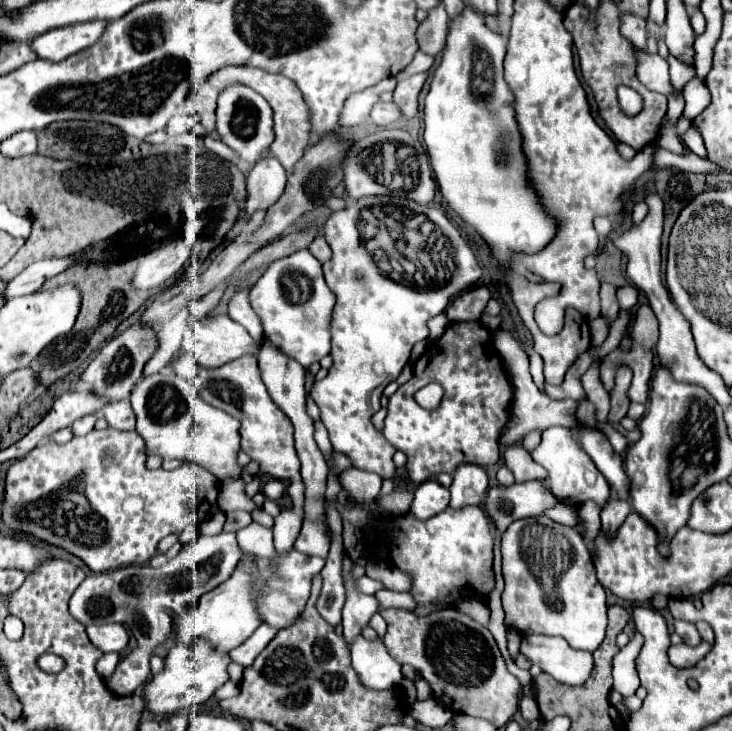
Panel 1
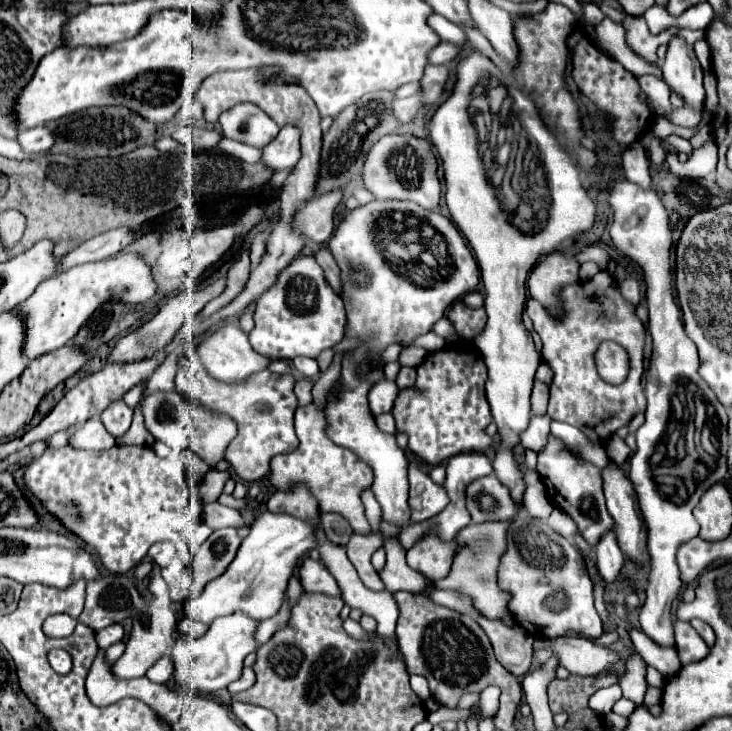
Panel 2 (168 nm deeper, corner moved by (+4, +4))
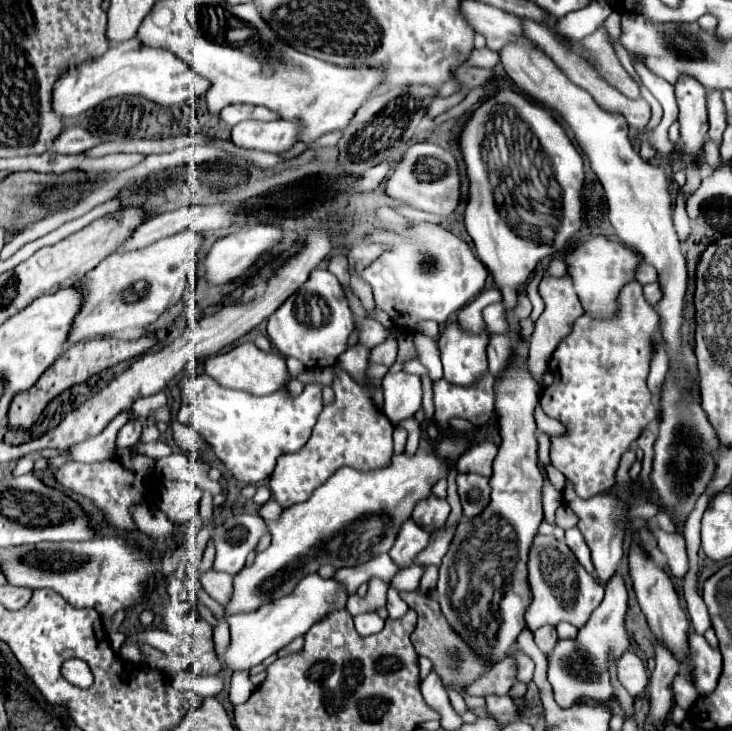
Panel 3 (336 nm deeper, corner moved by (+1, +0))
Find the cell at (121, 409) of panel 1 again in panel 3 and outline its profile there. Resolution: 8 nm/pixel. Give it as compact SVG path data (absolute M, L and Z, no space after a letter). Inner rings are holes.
M130 420L130 422L126 422L126 424L120 428L120 432L118 432L118 436L116 436L116 444L118 444L120 448L132 448L132 446L138 442L140 432L142 432L142 426L140 426L138 422Z

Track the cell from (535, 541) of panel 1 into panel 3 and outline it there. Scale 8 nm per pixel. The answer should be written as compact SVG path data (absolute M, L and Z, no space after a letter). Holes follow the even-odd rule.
M534 536L528 554L528 584L532 590L532 602L526 608L524 618L528 630L532 632L546 624L558 626L560 622L582 628L604 598L604 588L582 568L572 550L564 542L558 542L554 536Z

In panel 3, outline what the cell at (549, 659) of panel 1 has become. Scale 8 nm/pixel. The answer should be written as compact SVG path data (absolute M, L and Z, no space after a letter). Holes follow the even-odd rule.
M624 652L620 656L620 660L616 662L616 672L618 672L618 680L620 684L632 694L632 696L638 696L646 682L648 682L648 676L646 676L646 668L642 664L642 660L632 654L632 652Z

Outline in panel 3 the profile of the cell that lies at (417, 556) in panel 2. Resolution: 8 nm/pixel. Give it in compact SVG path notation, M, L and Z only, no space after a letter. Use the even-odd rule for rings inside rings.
M414 564L414 566L410 566L410 568L406 568L406 570L400 570L394 578L392 578L392 586L396 588L396 590L414 590L414 588L418 588L418 580L422 578L422 574L424 574L424 566L418 566L418 564Z

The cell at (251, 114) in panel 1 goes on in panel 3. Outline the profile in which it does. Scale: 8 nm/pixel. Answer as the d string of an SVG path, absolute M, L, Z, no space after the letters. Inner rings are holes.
M244 120L232 128L232 142L262 152L280 152L296 142L296 134L298 126L286 120L278 122Z

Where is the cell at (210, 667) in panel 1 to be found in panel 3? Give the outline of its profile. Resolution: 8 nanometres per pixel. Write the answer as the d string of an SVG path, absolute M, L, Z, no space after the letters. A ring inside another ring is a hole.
M314 572L314 574L306 574L306 578L302 578L298 582L298 586L294 588L292 594L276 598L274 602L260 606L254 612L228 616L230 644L220 658L222 670L232 672L232 674L240 672L240 670L250 670L252 666L256 666L264 658L268 658L272 652L276 652L278 648L292 642L296 636L304 636L310 630L310 626L314 622L322 620L328 612L344 608L346 598L348 598L348 594L342 584L338 584L336 580L324 580Z

